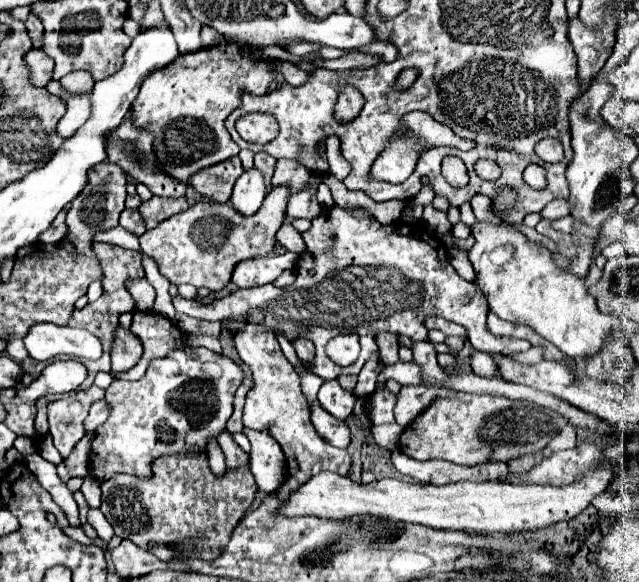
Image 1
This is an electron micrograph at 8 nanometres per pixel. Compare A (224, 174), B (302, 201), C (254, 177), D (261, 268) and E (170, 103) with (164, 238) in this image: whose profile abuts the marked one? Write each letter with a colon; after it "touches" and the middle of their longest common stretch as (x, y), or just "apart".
A: touches (215, 201)
B: touches (286, 207)
C: touches (244, 214)
D: touches (245, 259)
E: apart

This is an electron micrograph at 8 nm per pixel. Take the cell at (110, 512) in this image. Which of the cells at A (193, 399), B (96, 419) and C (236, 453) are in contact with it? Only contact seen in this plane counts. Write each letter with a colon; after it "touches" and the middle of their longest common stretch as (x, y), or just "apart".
A: touches (151, 465)
B: apart
C: touches (238, 466)

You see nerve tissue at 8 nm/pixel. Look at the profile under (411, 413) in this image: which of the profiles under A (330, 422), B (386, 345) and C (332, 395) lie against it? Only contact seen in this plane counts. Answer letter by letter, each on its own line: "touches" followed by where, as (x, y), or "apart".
A: apart
B: apart
C: apart

